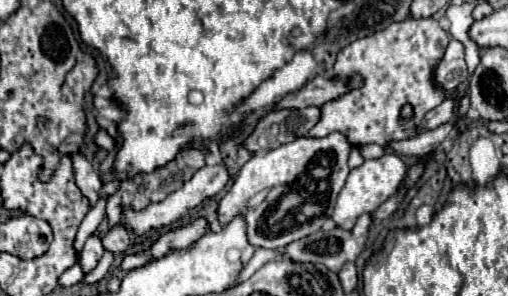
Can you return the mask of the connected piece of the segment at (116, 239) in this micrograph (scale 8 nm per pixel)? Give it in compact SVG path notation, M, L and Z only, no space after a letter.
M115 224L103 238L103 246L105 250L113 252L113 254L121 254L127 250L129 246L129 234L127 234L127 228L123 224Z

